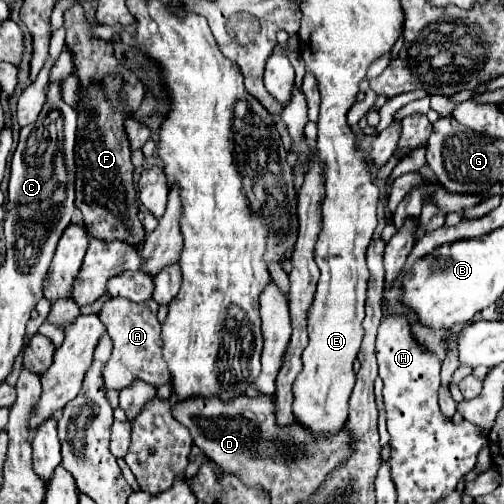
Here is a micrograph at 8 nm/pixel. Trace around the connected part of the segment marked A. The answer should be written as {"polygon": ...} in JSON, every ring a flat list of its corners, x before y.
{"polygon":[[113,298,107,300,99,312,99,318,103,320,109,338,113,340,113,352,103,368,103,384,105,390,117,390,131,386,135,380,143,380,147,384,153,384,159,388,167,382,169,370,163,360,163,340,159,340,159,328,157,322,157,302,145,300,145,302,131,302,125,298]]}

